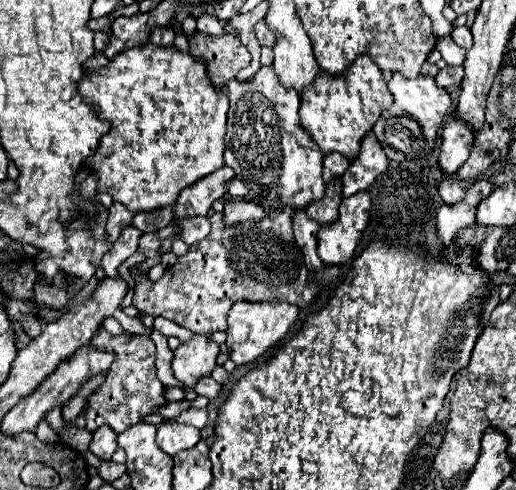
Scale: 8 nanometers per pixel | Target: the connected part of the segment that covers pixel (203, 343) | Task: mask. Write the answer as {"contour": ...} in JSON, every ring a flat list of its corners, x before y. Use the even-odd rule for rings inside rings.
{"contour":[[195,335,191,341,181,343,175,349,173,373,183,389,195,389,199,379,211,375,217,367,219,345,205,335]]}

